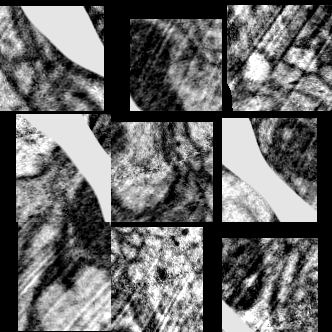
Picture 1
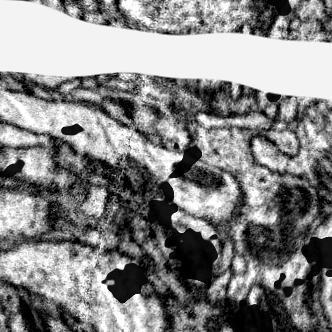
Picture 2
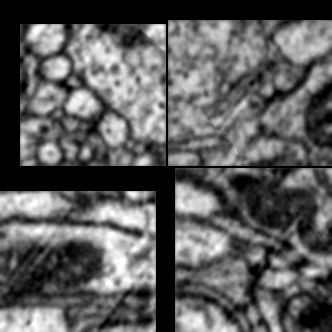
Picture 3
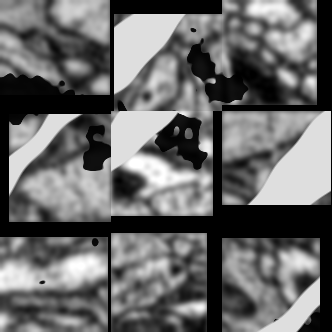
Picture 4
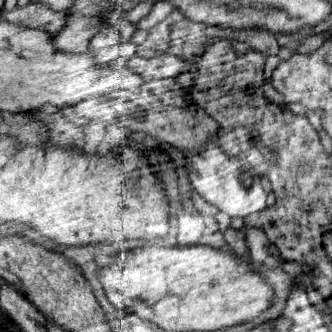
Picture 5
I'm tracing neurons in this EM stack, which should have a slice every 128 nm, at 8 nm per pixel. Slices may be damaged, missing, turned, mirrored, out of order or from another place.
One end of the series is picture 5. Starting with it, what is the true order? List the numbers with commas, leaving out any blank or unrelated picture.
5, 4, 2, 3, 1

